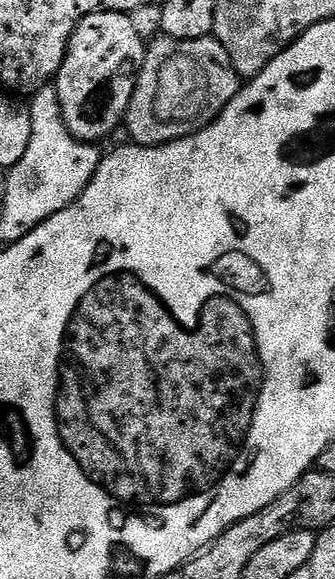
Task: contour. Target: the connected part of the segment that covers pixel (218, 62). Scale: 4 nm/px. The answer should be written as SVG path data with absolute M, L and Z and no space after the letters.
M214 37L150 40L125 120L132 144L159 147L195 134L227 108L240 86L241 76L235 71L233 61L229 61L229 53Z

